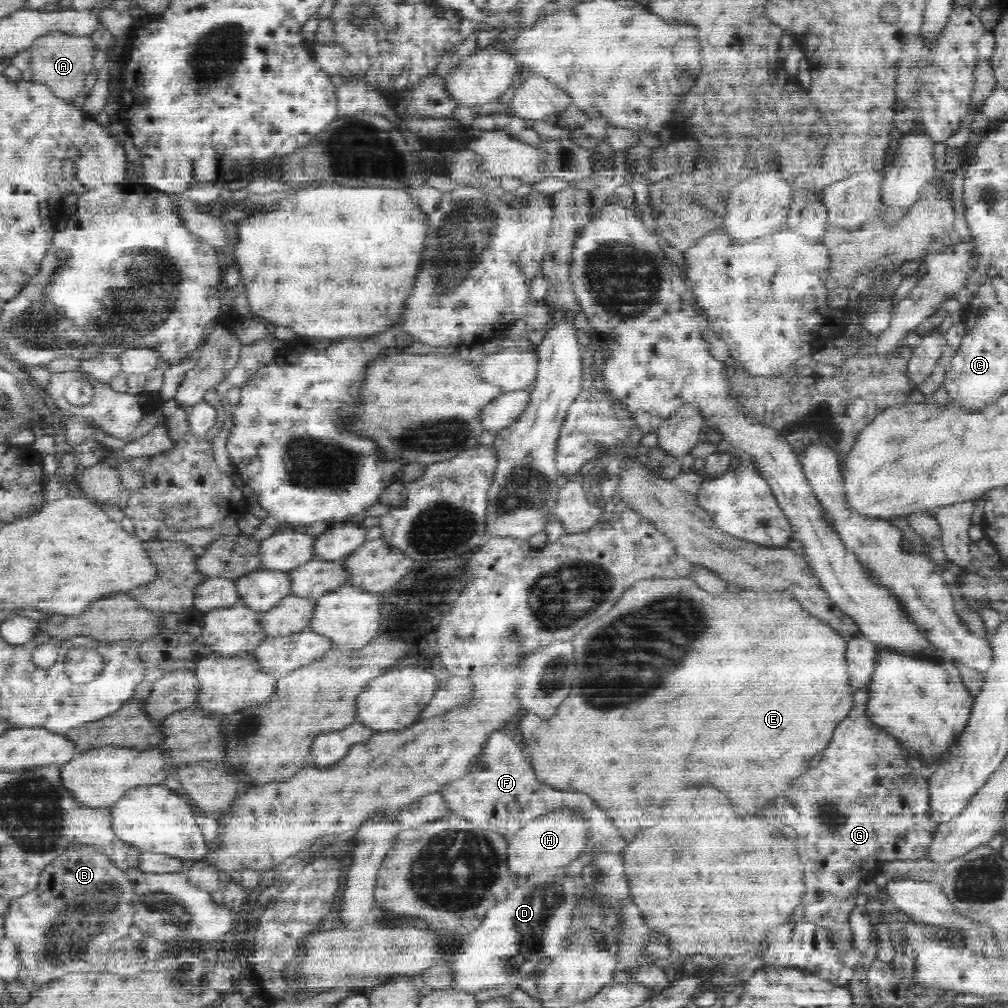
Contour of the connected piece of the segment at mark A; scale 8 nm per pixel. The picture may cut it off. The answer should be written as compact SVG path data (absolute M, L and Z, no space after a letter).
M52 30L37 36L29 46L32 81L47 86L58 98L70 101L83 94L83 85L90 72L94 72L96 46L90 36L78 36L63 30Z

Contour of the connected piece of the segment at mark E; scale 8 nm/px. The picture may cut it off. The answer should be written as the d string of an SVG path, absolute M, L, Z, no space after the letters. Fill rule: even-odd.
M688 576L642 578L632 582L612 604L610 612L606 613L600 620L589 622L586 628L582 628L572 638L573 647L578 652L576 662L579 671L573 680L574 692L570 691L570 698L566 699L564 705L549 719L525 712L519 720L519 728L529 752L528 757L537 772L537 778L556 788L582 790L600 808L608 812L614 826L622 834L626 833L626 837L633 838L642 828L650 828L650 824L658 824L658 820L662 820L662 808L666 808L666 804L670 804L670 800L674 800L674 796L678 796L682 788L690 788L690 784L718 786L730 796L732 804L738 808L740 814L754 814L756 808L764 806L778 792L786 790L788 784L802 774L798 772L802 770L802 762L806 762L816 752L823 751L831 743L838 725L854 710L855 704L852 698L854 690L852 690L852 678L850 678L848 662L846 662L846 650L848 650L850 640L842 636L842 632L828 626L826 622L812 616L810 612L806 612L802 604L794 598L794 593L788 590L756 592L748 588L736 594L734 592L712 594L700 588L696 581ZM648 798L652 798L652 802L658 800L658 808L646 808L642 816L634 816L634 806L638 806L640 802Z

